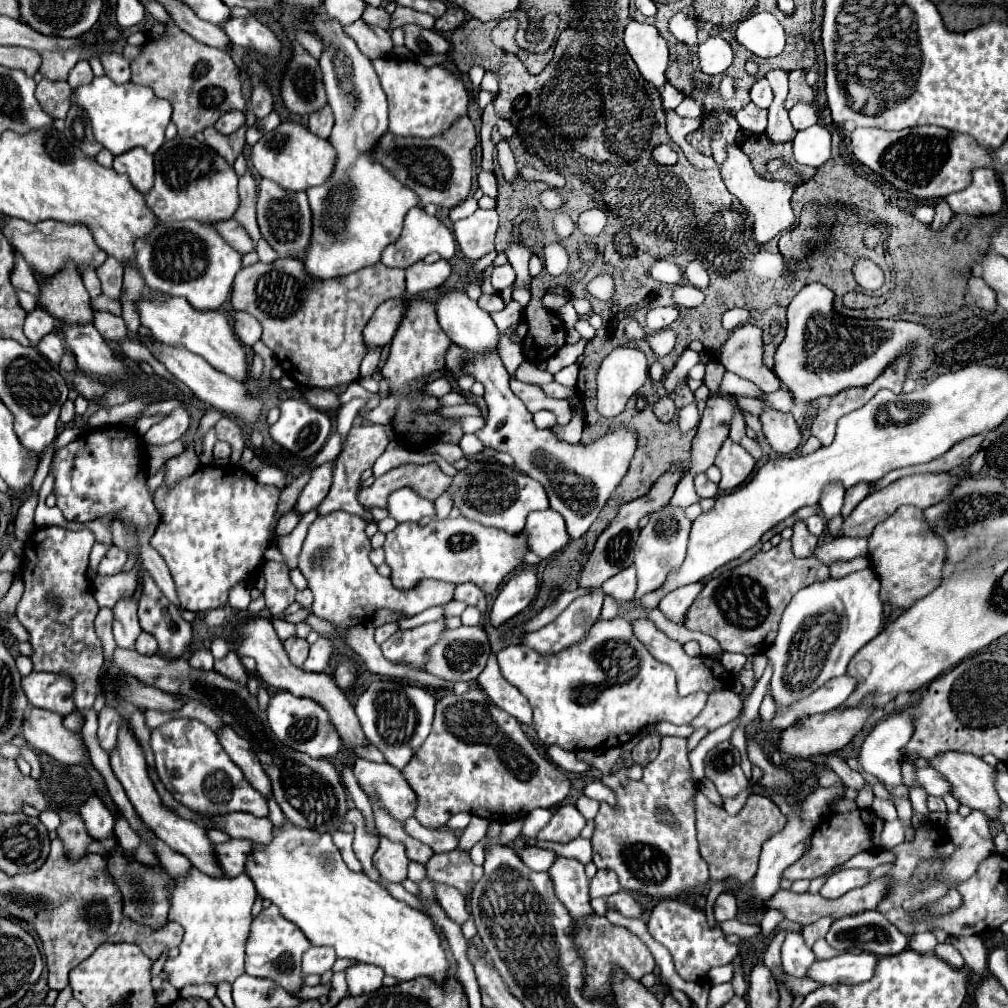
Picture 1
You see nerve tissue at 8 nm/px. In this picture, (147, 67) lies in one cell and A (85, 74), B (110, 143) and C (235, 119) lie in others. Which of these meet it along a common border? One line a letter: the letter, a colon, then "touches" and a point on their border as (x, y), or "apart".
A: apart
B: touches (157, 96)
C: touches (227, 112)

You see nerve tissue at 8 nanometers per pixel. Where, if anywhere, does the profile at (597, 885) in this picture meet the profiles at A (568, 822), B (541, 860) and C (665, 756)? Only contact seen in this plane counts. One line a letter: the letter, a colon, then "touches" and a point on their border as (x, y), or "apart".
A: apart
B: apart
C: touches (615, 874)

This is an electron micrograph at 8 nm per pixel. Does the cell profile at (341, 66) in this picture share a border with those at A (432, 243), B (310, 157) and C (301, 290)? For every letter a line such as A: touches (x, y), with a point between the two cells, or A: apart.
A: touches (400, 232)
B: touches (334, 166)
C: touches (334, 277)

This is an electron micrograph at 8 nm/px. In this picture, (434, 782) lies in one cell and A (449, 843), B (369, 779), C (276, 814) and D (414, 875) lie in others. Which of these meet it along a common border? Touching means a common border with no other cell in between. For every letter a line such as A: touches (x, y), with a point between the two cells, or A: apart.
A: touches (425, 826)
B: touches (413, 790)
C: apart
D: apart

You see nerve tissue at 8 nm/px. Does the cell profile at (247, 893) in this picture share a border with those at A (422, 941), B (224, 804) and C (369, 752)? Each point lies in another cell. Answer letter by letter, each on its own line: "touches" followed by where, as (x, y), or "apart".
A: touches (252, 881)
B: apart
C: apart

